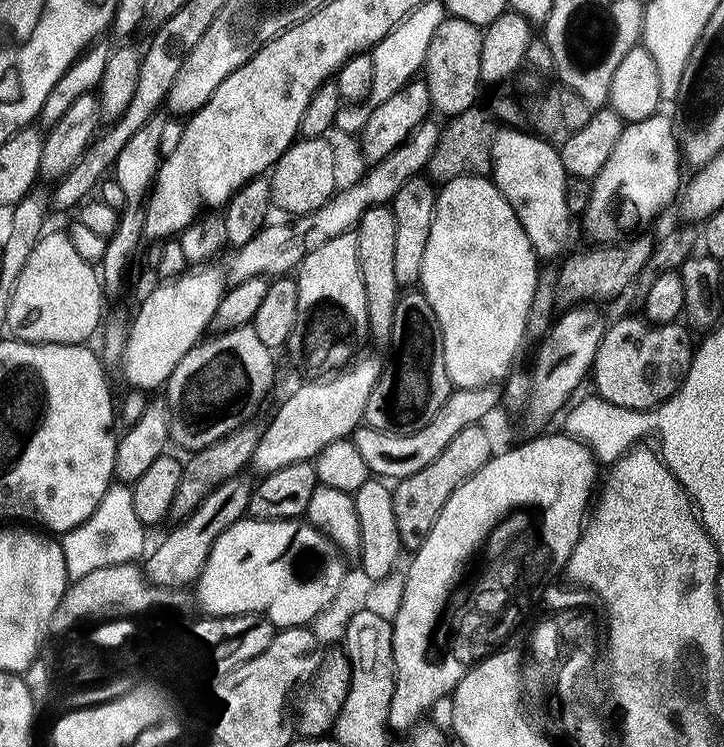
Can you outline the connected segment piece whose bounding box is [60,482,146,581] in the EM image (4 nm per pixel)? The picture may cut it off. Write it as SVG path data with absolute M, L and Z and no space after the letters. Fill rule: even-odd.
M113 483L95 508L94 514L61 537L63 557L66 560L67 574L71 581L90 574L104 566L126 564L135 561L144 550L145 525L138 522L132 504L132 490L129 485ZM144 550L144 551L143 551Z

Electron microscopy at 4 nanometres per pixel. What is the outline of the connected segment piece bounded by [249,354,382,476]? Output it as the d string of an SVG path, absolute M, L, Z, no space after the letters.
M360 354L343 370L317 379L304 382L293 396L284 400L284 405L273 414L269 424L263 427L260 442L250 460L250 468L261 476L273 473L294 462L312 460L330 443L349 437L361 425L366 410L366 398L382 371L381 361L372 356Z

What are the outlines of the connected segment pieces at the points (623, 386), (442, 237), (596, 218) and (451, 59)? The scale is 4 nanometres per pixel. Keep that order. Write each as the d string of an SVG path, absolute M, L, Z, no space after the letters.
M628 316L617 324L609 323L605 327L592 363L590 380L596 383L595 395L606 402L619 408L651 410L680 389L680 383L692 365L694 339L691 336L693 333L687 327L683 328L683 323L653 326L637 316Z
M463 176L453 180L443 181L442 187L436 193L436 213L434 226L430 226L430 239L426 242L426 255L422 258L422 274L419 287L430 302L440 327L440 337L444 347L444 361L446 374L452 379L453 385L458 388L487 388L495 385L512 368L516 360L516 351L521 350L524 343L526 318L530 311L530 302L534 296L535 282L538 273L538 257L532 249L530 238L526 238L526 230L522 230L522 222L514 214L510 202L496 189L495 183L488 176Z
M655 114L646 118L644 121L634 121L632 123L625 123L622 134L618 138L618 142L614 146L614 150L610 153L610 158L606 158L606 166L602 166L602 170L598 170L598 174L593 176L590 183L591 188L589 190L589 204L585 206L584 213L582 215L582 221L584 221L584 232L589 236L589 241L595 242L600 246L607 246L609 244L621 243L633 235L637 231L636 228L639 224L648 224L668 203L673 200L674 197L681 191L682 179L680 180L680 168L682 169L682 157L680 155L680 144L676 140L676 130L671 119L668 120L663 114Z
M447 17L436 30L424 65L424 81L430 90L433 109L446 118L457 116L477 105L482 89L480 58L482 56L483 31L481 27L456 18Z

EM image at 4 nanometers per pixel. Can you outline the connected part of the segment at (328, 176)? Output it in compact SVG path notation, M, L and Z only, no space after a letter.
M310 136L296 141L284 152L270 176L270 198L290 216L308 215L335 195L336 160L327 137Z

